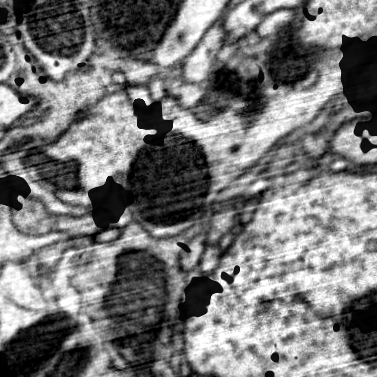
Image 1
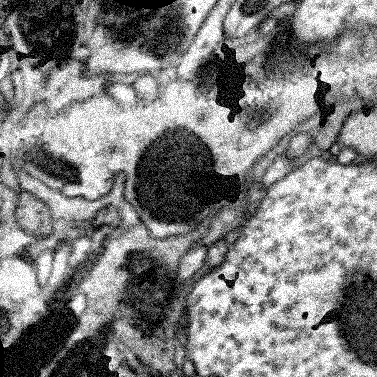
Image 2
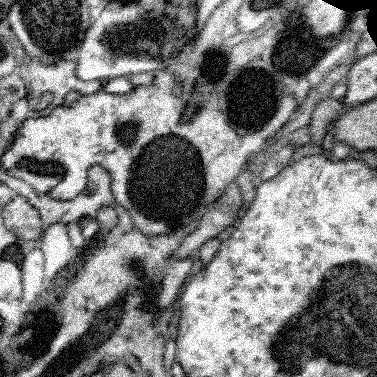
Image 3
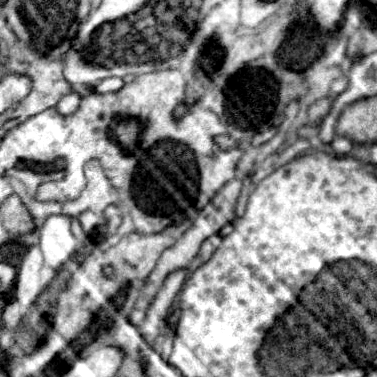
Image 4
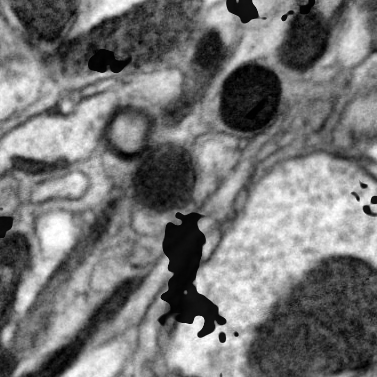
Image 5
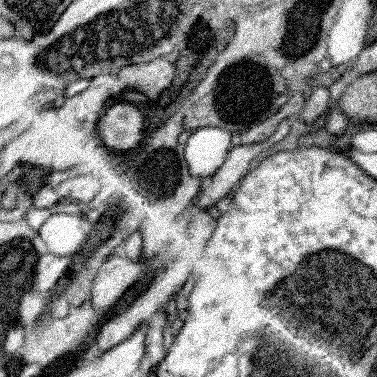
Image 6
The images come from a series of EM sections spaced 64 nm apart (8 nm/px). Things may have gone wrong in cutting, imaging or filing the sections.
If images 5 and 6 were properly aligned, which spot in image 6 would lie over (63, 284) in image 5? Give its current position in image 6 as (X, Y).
(70, 289)

